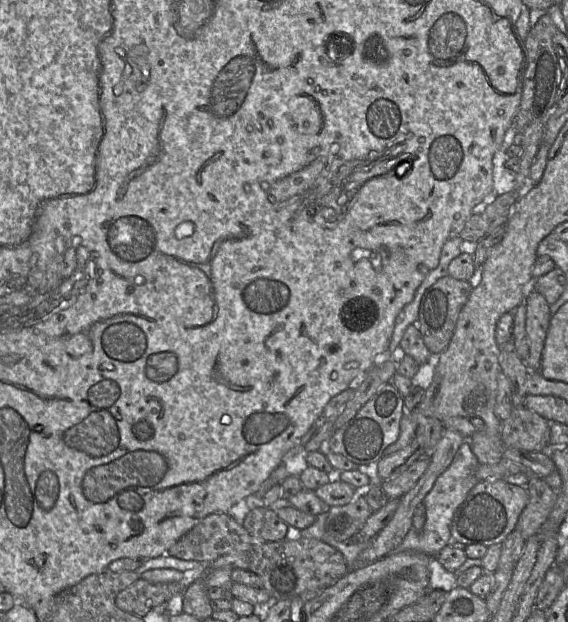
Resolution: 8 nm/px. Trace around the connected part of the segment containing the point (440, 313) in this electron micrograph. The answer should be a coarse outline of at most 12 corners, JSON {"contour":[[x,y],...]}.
{"contour":[[446,275],[422,296],[418,327],[433,355],[449,345],[473,286]]}

